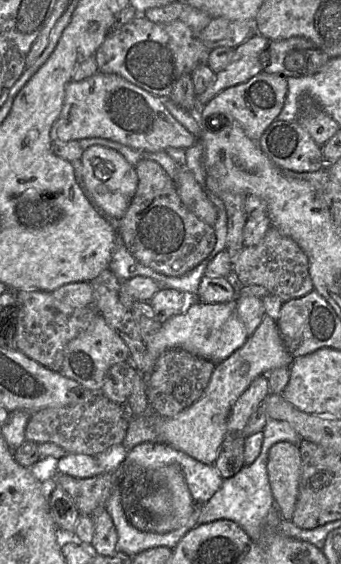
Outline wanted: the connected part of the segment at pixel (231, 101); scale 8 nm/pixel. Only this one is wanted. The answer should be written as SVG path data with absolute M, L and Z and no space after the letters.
M261 72L245 83L229 87L201 108L200 120L206 121L217 119L213 130L220 129L218 124L234 121L240 125L248 138L257 142L264 131L273 123L280 114L287 94L286 78L276 74Z

